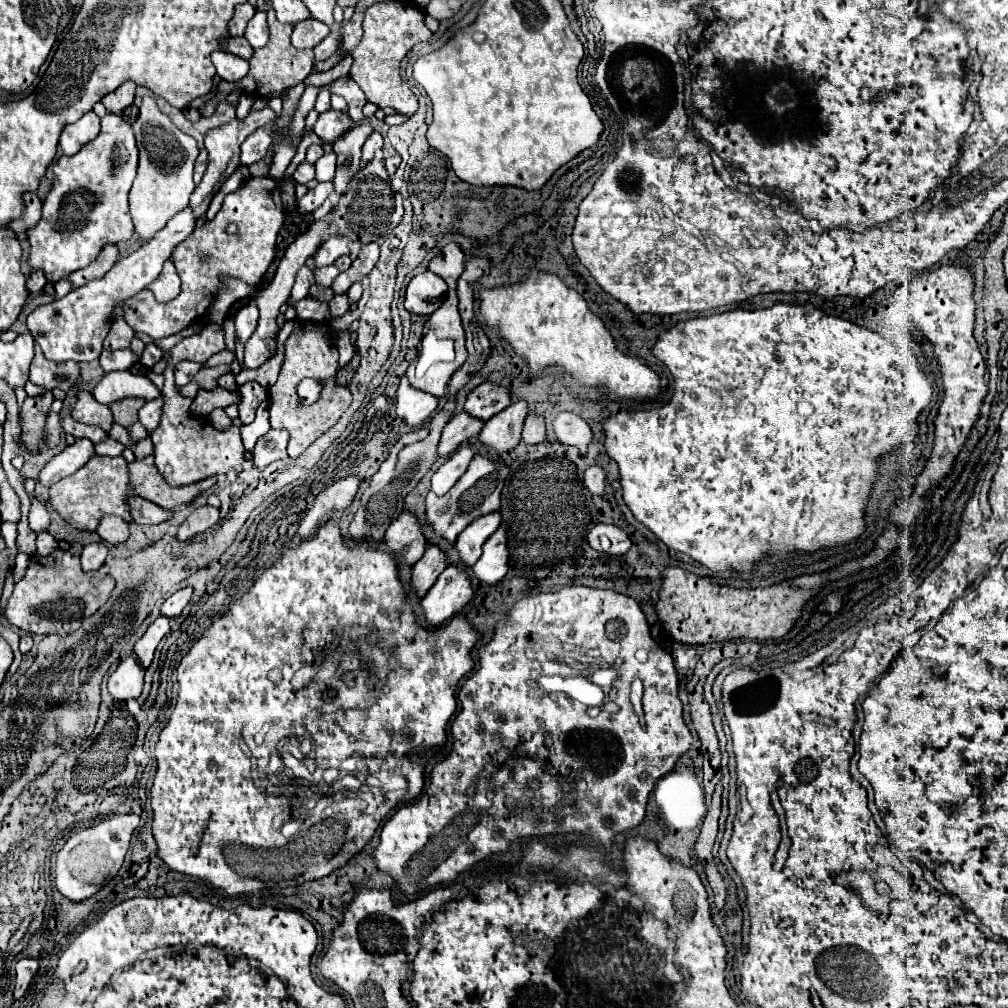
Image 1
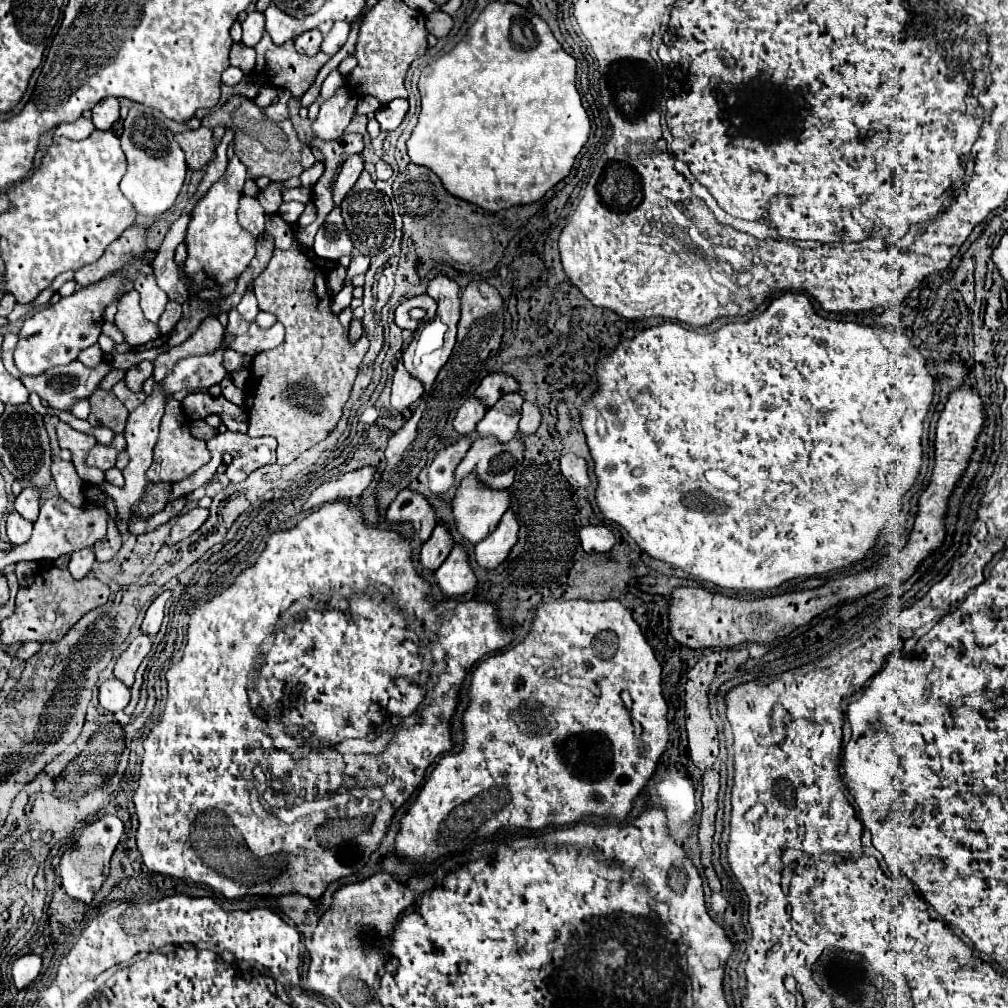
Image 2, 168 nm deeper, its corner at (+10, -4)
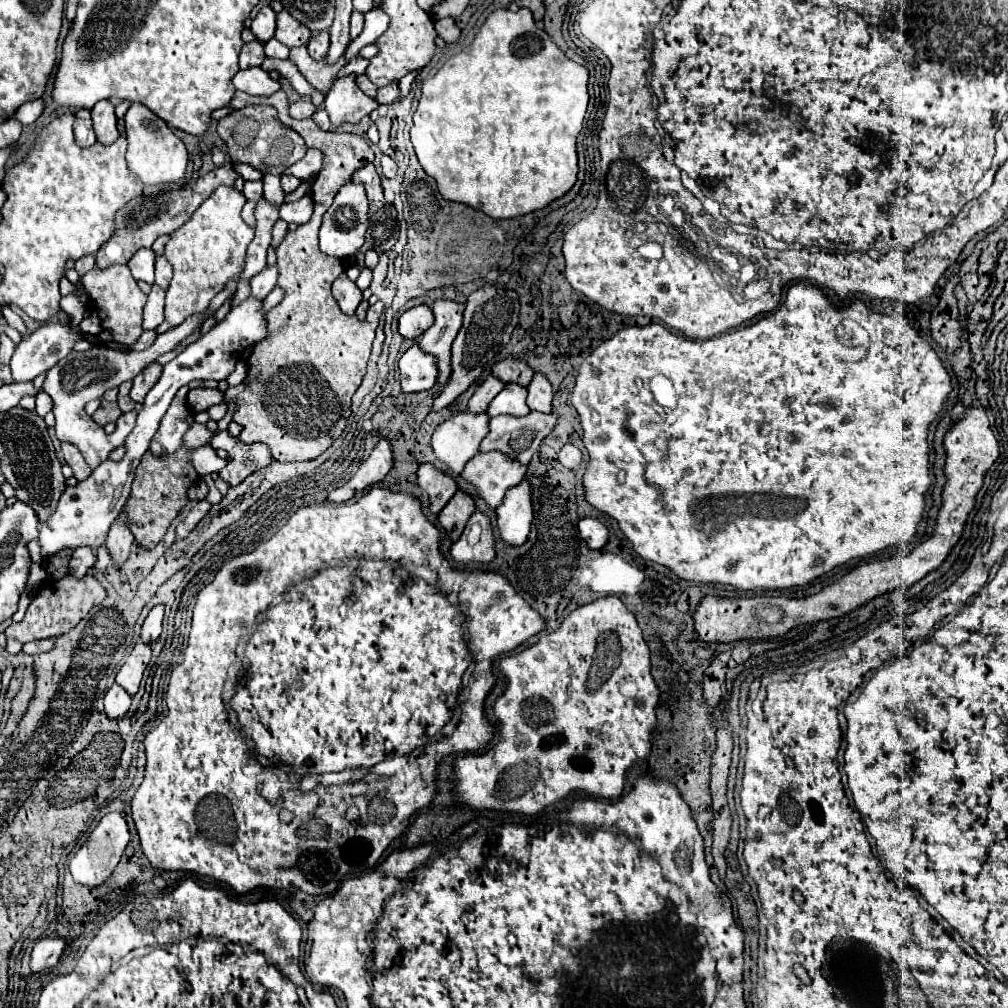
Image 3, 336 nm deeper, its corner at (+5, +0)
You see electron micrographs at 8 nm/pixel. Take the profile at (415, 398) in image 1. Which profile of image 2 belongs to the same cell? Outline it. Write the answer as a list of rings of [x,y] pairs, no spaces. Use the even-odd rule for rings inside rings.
[[[402,362],[396,364],[394,380],[392,380],[392,406],[396,410],[406,410],[412,402],[416,402],[422,396],[424,388],[418,378],[414,378]]]

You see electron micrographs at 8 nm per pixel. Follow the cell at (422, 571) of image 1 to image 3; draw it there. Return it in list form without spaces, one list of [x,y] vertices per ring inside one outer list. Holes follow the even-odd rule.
[[[457,492],[449,500],[449,504],[439,512],[439,516],[437,516],[439,526],[447,532],[451,542],[459,540],[459,536],[463,534],[463,528],[473,512],[475,512],[475,504],[473,504],[471,496],[467,496],[465,492]]]

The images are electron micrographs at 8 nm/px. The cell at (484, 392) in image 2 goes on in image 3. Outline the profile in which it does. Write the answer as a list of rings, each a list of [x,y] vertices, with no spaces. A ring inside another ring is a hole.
[[[503,360],[497,362],[493,366],[493,376],[499,378],[505,384],[519,384],[519,386],[529,386],[531,378],[533,378],[533,370],[525,364],[525,362],[517,362],[517,360]]]

